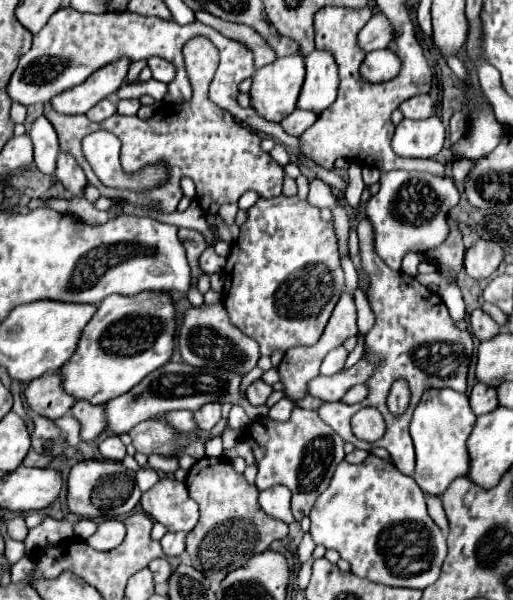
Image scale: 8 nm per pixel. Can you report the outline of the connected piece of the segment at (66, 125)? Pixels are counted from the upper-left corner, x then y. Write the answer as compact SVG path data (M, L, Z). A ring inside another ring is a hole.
M193 36L183 46L183 60L185 60L185 70L187 70L187 76L189 76L189 82L193 88L191 100L179 104L177 108L175 108L175 104L161 104L159 110L155 110L155 114L147 120L141 120L137 116L113 114L111 118L107 118L95 126L95 128L113 132L123 142L121 164L123 164L125 174L133 174L149 164L163 162L169 170L167 182L163 182L161 186L157 186L153 190L139 193L128 190L119 191L103 186L97 180L97 176L93 172L89 172L89 164L81 162L81 140L83 140L83 136L93 132L93 124L87 120L85 114L61 116L59 112L53 112L53 106L47 102L43 114L45 114L45 118L49 118L49 122L53 124L55 132L59 136L61 152L71 154L79 162L89 184L95 186L101 192L101 196L111 196L111 198L131 202L137 206L155 204L155 208L161 212L177 210L177 204L181 200L179 180L183 176L189 176L195 182L199 206L207 214L217 214L221 204L237 202L249 190L257 192L263 198L279 196L281 188L283 188L283 180L285 180L283 166L279 166L267 152L263 156L263 150L259 148L261 140L257 134L239 126L231 114L227 114L223 108L217 108L217 104L213 104L209 100L209 84L211 84L213 74L219 64L219 52L213 46L213 42L207 36Z

